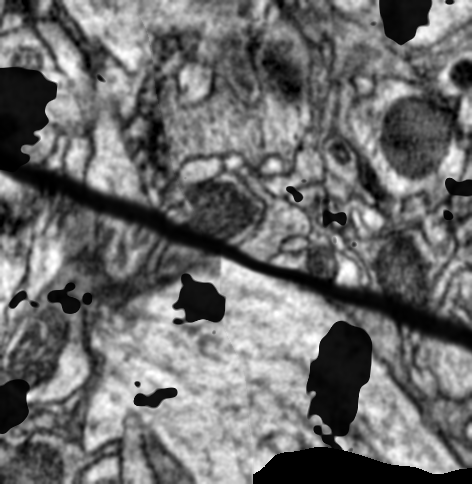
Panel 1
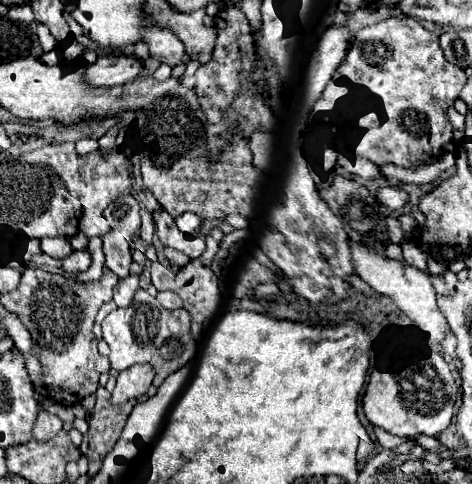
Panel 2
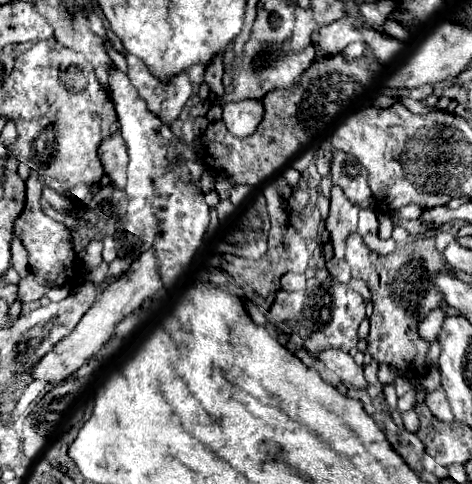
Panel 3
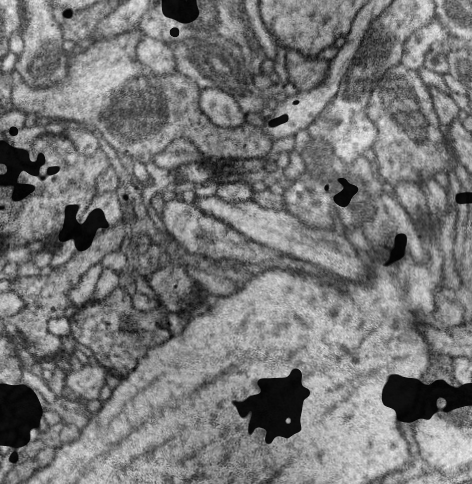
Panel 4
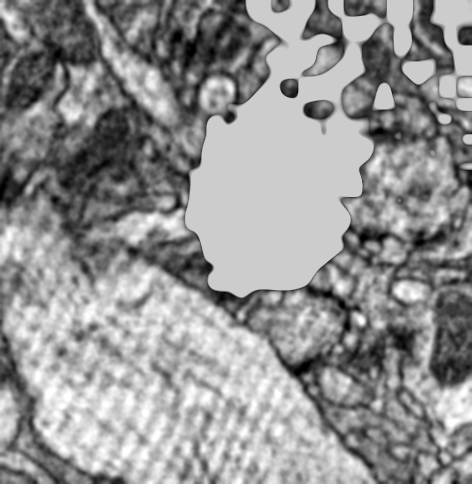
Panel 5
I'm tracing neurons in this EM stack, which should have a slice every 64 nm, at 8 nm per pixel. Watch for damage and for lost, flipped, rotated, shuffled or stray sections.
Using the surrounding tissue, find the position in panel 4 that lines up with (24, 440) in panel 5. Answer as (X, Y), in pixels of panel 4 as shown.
(415, 464)

